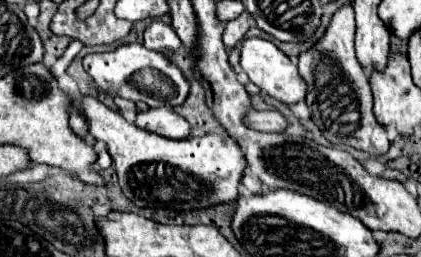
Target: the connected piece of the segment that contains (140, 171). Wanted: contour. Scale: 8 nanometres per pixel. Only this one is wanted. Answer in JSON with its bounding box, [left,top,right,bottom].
[82,96,246,212]

